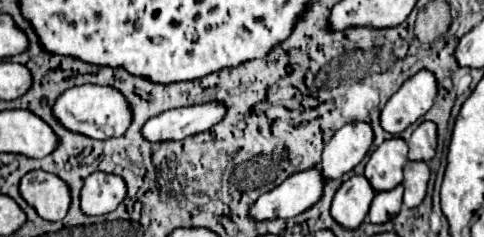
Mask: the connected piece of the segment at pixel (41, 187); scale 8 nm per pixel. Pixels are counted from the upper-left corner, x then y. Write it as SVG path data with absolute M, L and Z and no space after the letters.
M44 170L28 172L20 182L20 192L44 220L62 220L72 202L68 184Z

